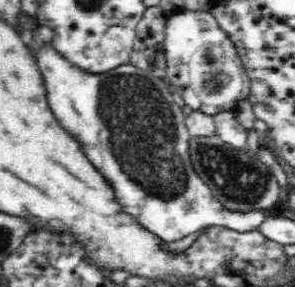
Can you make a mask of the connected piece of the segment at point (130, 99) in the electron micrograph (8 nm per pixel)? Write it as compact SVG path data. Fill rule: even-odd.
M44 44L37 49L35 56L46 86L48 104L58 124L82 144L86 158L112 184L114 196L122 206L122 210L134 216L136 222L156 236L160 243L172 244L190 234L202 232L204 228L218 226L225 231L240 232L243 235L246 232L257 231L266 220L266 215L259 210L238 212L226 208L196 174L189 153L190 135L184 125L182 103L166 79L156 78L152 75L152 71L140 70L130 64L120 65L100 74L82 71L50 44Z

